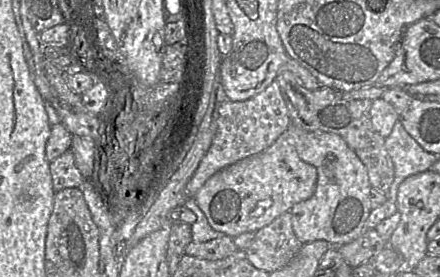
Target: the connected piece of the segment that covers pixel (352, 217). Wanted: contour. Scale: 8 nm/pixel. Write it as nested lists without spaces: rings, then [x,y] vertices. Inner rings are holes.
[[[291,124],[282,135],[293,144],[299,157],[317,169],[318,178],[314,194],[294,205],[290,213],[295,235],[307,244],[317,240],[340,247],[352,242],[367,231],[366,221],[371,212],[369,192],[372,187],[366,166],[338,135],[310,132]]]

